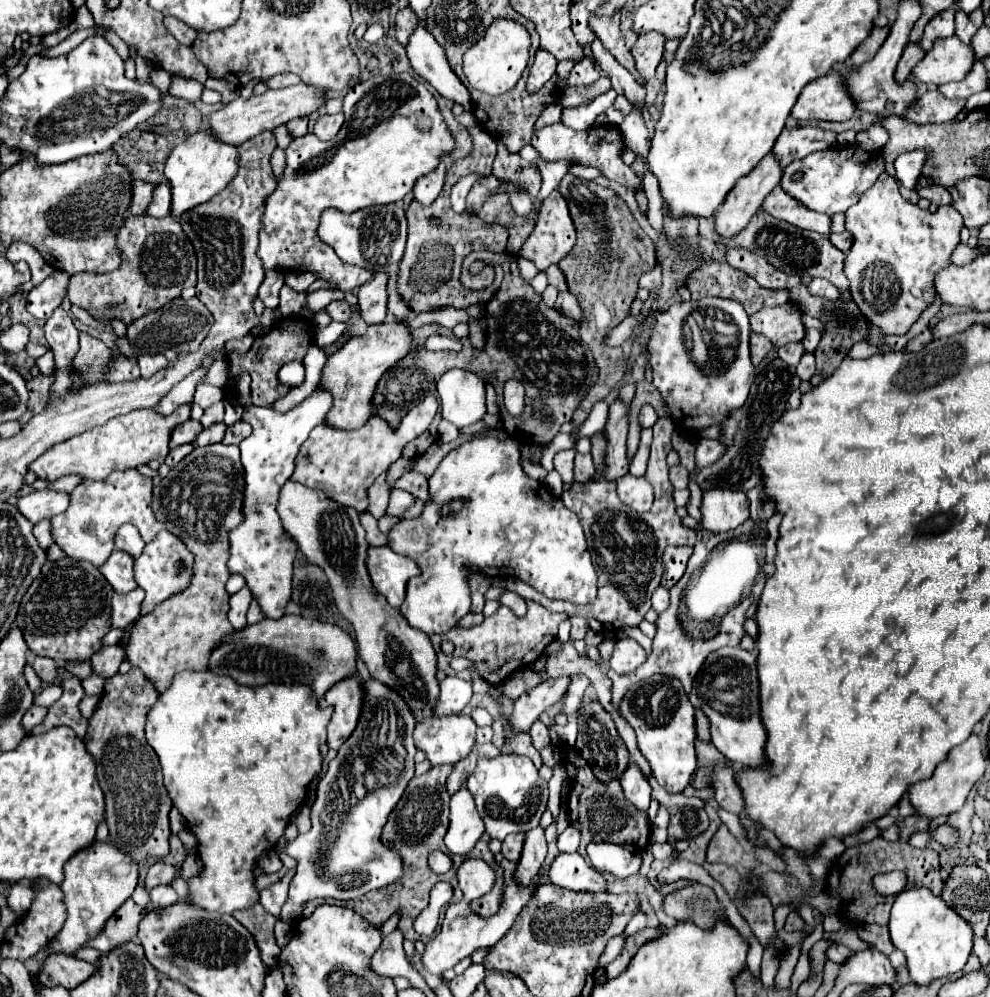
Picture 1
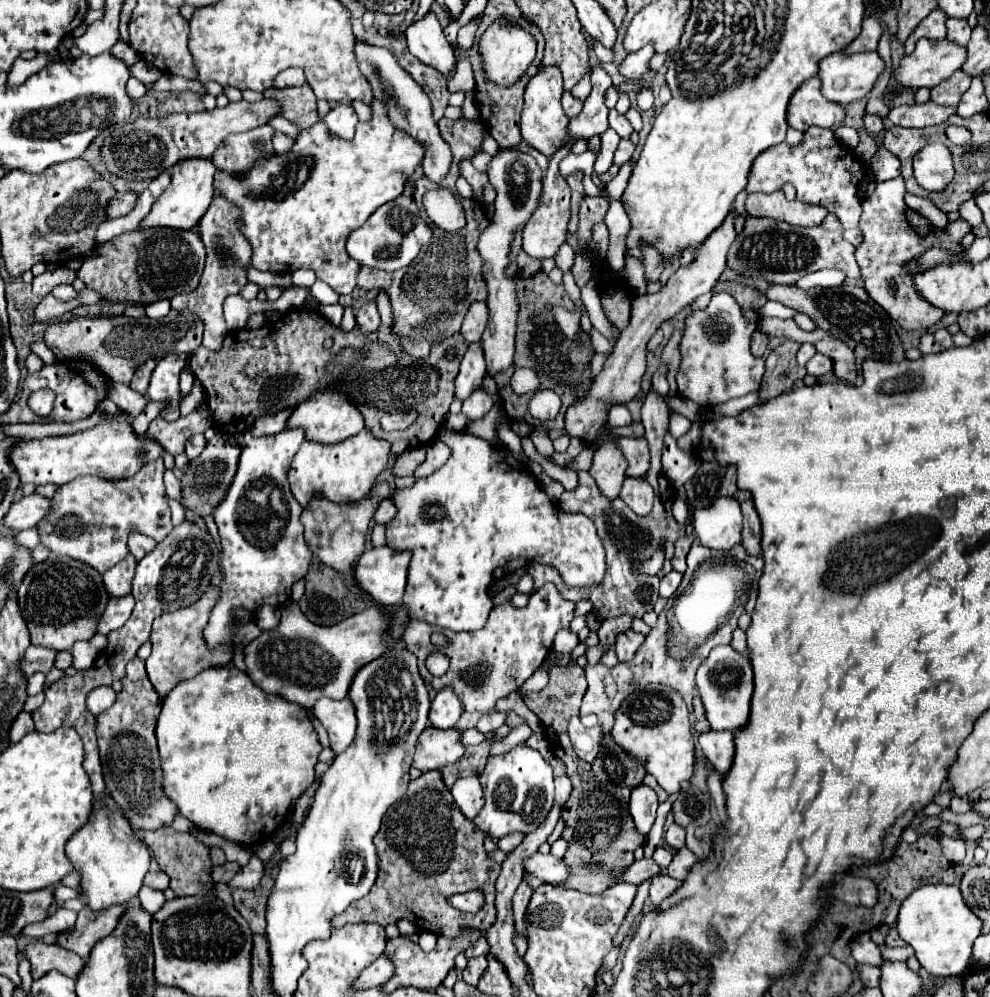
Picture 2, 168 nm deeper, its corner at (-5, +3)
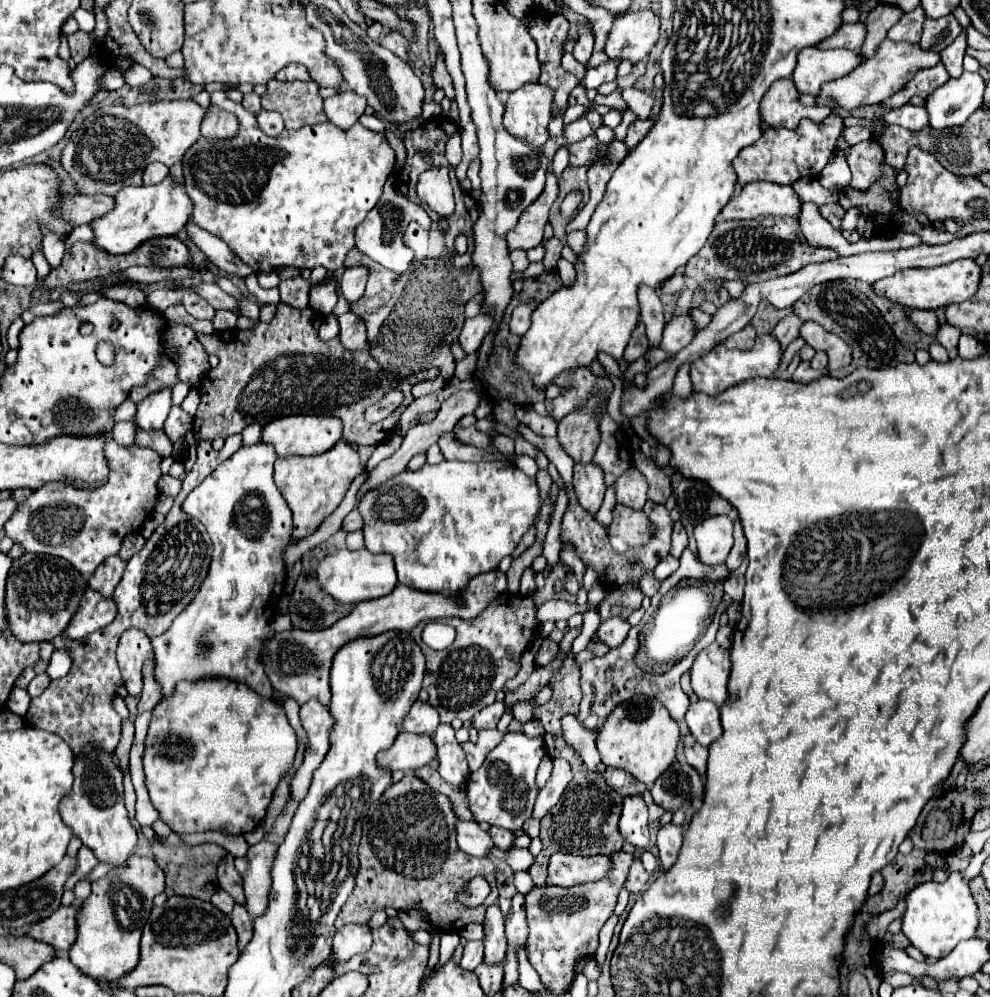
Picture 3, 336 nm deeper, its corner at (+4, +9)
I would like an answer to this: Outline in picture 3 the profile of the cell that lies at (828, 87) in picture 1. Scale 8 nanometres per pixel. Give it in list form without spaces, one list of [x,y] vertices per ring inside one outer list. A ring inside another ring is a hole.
[[[789,79],[775,81],[769,93],[765,93],[765,97],[761,99],[761,111],[759,111],[761,121],[765,121],[769,127],[787,127],[787,129],[795,129],[803,117],[821,123],[821,119],[825,119],[829,113],[831,113],[829,107],[801,105],[799,91]]]

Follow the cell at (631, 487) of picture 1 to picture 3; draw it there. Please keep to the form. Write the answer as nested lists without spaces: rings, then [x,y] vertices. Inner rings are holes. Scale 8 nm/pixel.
[[[627,469],[617,481],[615,481],[615,497],[619,505],[627,505],[631,509],[643,509],[647,497],[647,481],[641,471]]]

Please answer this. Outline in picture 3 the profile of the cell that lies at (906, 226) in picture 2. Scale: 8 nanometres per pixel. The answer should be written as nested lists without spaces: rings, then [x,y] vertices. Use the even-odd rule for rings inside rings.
[[[909,311],[911,321],[919,327],[921,333],[935,337],[937,329],[939,329],[939,319],[933,311]]]

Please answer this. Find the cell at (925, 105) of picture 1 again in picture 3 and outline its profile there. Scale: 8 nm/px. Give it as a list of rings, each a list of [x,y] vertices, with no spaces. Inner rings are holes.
[[[907,103],[901,109],[885,111],[883,121],[887,125],[899,125],[899,127],[905,127],[909,131],[919,131],[919,129],[927,127],[927,109]]]

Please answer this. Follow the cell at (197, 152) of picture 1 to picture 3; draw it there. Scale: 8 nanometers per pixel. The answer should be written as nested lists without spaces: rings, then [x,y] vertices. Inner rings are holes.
[[[169,173],[157,185],[141,185],[141,187],[125,187],[115,195],[115,207],[103,217],[93,219],[89,225],[93,229],[93,245],[99,251],[121,255],[131,253],[141,243],[155,237],[177,235],[187,219],[193,213],[193,203],[181,185],[181,173]]]

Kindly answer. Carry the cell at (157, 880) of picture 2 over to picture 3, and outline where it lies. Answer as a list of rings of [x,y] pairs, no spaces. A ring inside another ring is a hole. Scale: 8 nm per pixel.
[[[131,855],[125,865],[91,883],[91,895],[77,911],[77,941],[69,951],[71,961],[97,979],[117,981],[139,961],[141,929],[153,909],[153,897],[165,891],[163,869],[151,857]]]

